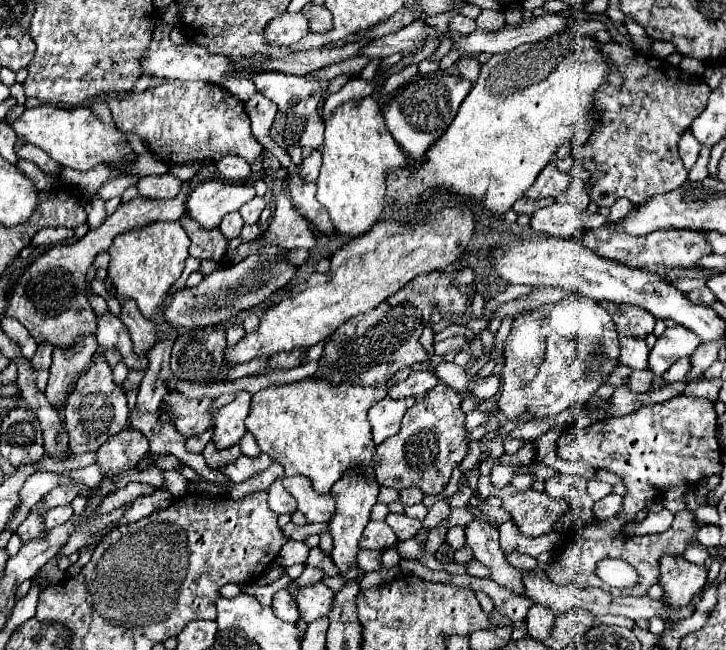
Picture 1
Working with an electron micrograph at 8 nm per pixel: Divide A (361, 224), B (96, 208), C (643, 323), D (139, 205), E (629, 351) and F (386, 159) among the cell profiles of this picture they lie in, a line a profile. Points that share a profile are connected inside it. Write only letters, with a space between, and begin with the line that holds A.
A F
B
C
D
E

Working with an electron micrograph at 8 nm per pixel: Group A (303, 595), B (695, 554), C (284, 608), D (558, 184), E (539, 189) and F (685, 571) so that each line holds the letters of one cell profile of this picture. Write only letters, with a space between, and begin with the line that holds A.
A
B
C
D E
F

